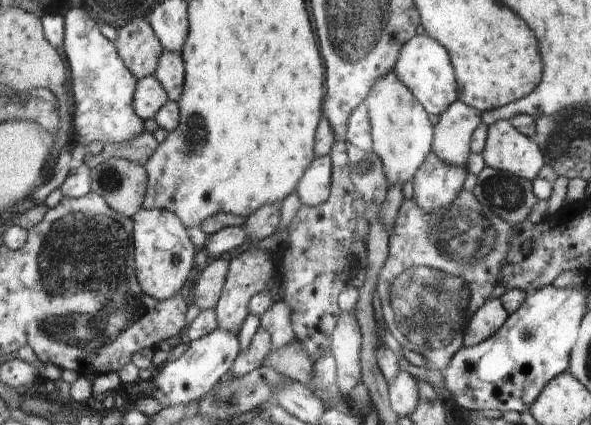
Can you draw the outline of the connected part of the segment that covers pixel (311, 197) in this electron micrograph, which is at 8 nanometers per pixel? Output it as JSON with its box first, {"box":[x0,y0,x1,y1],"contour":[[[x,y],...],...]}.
{"box":[297,156,332,207],"contour":[[[321,156],[311,163],[302,179],[299,179],[297,195],[303,205],[317,207],[329,199],[332,184],[331,156]]]}

